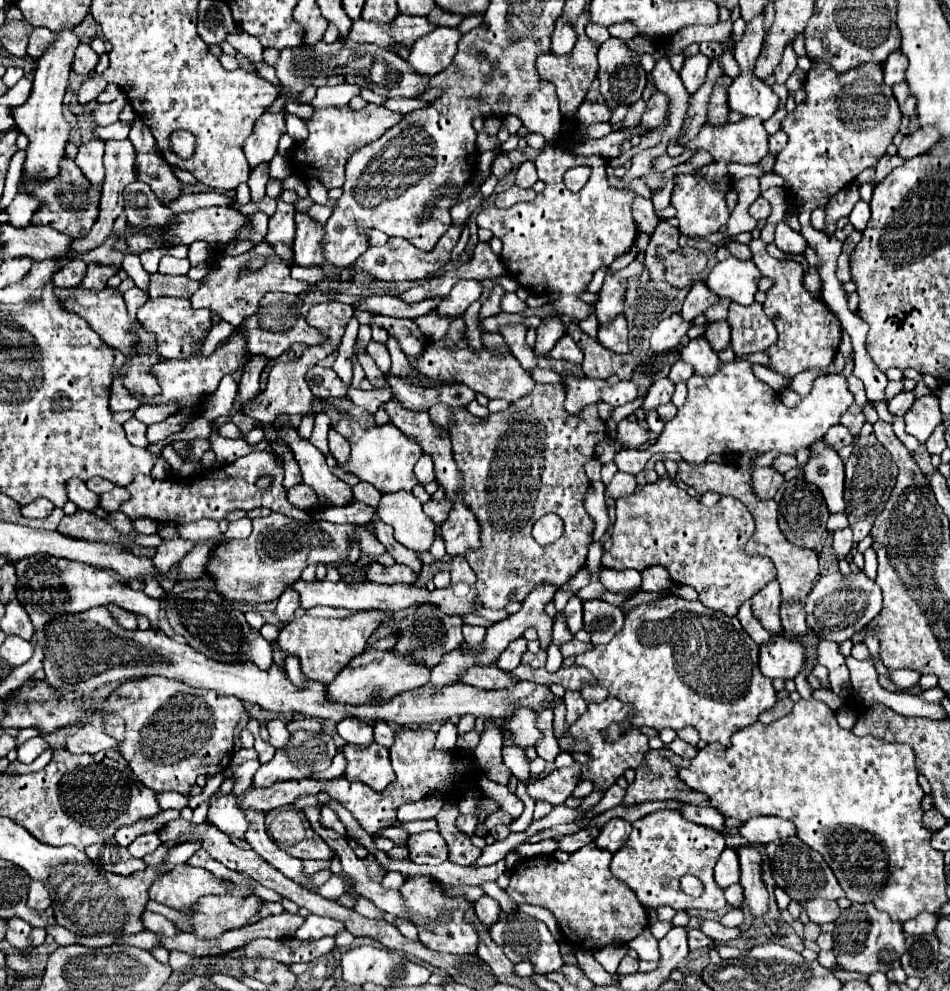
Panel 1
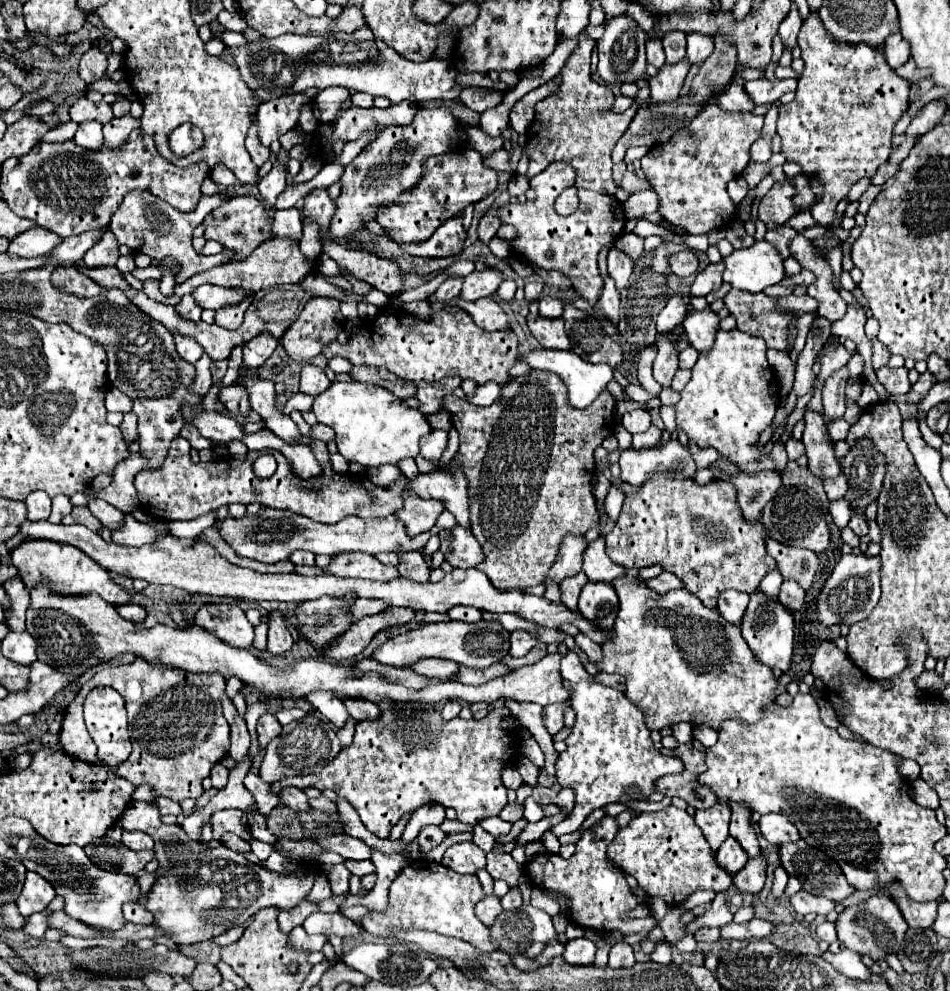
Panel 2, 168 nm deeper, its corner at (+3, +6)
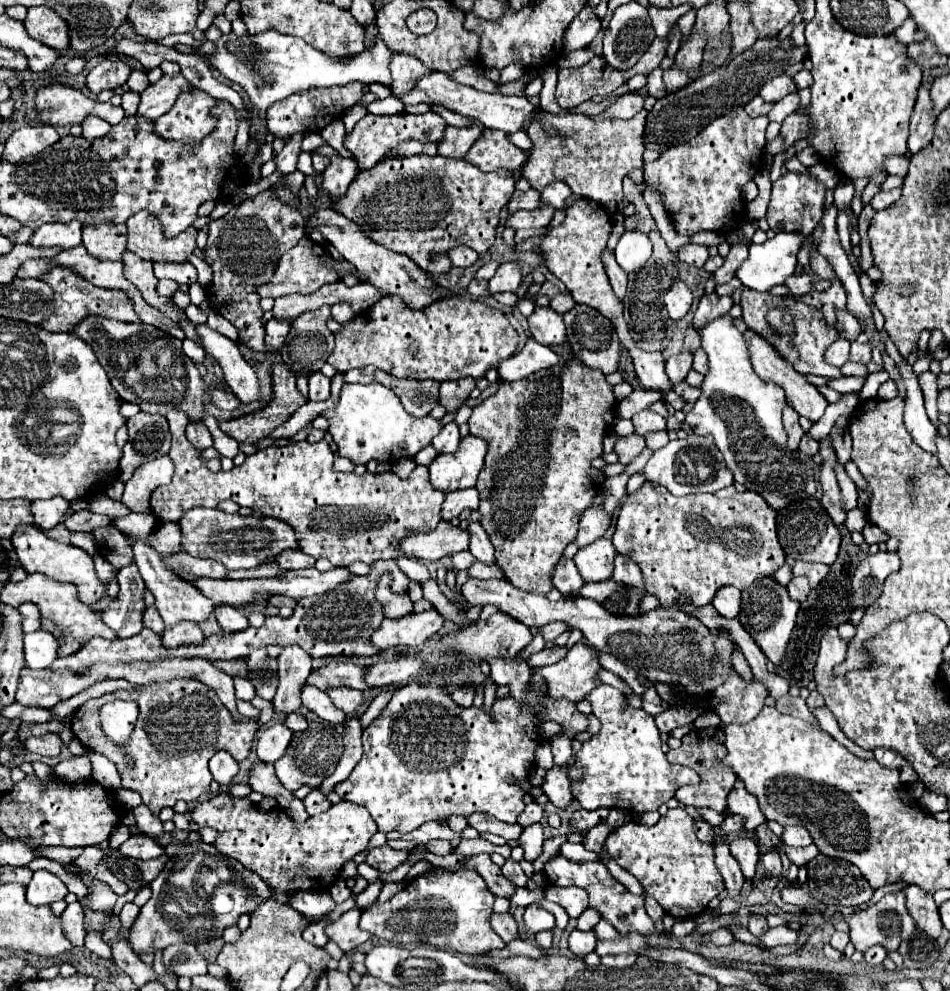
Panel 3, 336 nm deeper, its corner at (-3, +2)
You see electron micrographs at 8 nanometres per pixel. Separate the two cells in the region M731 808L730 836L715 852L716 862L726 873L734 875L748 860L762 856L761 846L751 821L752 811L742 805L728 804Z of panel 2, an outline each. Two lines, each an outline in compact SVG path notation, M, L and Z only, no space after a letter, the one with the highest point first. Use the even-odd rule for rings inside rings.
M728 804L731 808L731 818L729 822L730 837L735 839L742 847L748 860L758 859L762 856L761 846L757 839L757 834L751 821L752 811L742 805Z
M727 837L721 847L715 852L716 862L726 873L734 875L747 864L748 857L739 843L732 837Z

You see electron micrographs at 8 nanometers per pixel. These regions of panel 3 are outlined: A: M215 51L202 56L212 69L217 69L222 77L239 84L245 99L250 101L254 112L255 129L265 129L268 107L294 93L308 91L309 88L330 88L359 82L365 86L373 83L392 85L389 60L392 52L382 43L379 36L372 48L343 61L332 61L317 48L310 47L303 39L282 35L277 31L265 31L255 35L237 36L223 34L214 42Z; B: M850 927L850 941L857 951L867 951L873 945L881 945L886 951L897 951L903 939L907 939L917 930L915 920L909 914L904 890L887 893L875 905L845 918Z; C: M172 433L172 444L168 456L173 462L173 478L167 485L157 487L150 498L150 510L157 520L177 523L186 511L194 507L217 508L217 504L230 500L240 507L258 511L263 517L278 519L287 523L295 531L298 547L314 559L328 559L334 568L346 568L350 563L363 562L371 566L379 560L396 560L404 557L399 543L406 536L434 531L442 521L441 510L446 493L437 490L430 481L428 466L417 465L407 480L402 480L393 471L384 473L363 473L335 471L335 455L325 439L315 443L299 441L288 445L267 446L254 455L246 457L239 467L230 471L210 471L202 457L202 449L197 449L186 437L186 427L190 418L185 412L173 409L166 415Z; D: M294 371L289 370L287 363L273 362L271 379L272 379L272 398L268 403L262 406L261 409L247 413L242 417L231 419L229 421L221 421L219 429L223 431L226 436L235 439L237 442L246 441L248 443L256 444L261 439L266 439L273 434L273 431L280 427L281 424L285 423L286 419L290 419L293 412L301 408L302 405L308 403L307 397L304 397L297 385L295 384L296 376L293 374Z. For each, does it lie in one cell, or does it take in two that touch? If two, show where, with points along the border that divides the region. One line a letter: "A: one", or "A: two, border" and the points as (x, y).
A: one
B: one
C: one
D: one

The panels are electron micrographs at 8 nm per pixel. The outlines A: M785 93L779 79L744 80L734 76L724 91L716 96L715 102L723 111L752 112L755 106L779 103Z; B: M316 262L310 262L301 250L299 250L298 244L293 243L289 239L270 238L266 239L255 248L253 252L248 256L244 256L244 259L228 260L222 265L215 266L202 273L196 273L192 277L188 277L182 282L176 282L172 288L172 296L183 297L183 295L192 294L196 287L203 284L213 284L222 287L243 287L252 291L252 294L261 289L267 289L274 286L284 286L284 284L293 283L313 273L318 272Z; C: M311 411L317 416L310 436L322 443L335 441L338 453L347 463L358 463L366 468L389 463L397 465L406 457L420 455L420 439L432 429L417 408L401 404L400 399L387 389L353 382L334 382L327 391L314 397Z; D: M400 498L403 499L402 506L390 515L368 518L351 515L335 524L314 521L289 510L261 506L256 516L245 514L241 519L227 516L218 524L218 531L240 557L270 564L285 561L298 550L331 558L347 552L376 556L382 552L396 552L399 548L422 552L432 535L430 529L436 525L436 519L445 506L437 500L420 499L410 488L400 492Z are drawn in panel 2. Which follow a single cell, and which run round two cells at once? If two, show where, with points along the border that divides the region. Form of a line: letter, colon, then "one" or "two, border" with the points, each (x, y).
A: two, border (744, 80), (742, 84), (743, 92), (756, 105)
B: one
C: two, border (318, 423), (326, 424), (334, 432), (335, 440)
D: two, border (392, 513), (402, 524), (409, 537), (416, 537), (422, 532), (429, 531)

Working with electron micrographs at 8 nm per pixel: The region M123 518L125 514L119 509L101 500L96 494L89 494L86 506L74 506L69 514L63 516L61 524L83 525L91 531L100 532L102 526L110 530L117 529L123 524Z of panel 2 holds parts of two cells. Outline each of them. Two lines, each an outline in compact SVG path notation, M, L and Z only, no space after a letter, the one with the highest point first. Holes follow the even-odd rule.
M96 494L88 495L88 503L86 503L86 507L91 510L91 513L96 519L99 519L102 526L107 529L117 529L117 527L120 527L120 525L123 524L125 514L105 502L105 500L98 498Z
M74 506L69 514L63 516L61 524L72 525L78 524L91 529L91 531L100 532L102 528L99 519L91 513L91 510L86 506Z

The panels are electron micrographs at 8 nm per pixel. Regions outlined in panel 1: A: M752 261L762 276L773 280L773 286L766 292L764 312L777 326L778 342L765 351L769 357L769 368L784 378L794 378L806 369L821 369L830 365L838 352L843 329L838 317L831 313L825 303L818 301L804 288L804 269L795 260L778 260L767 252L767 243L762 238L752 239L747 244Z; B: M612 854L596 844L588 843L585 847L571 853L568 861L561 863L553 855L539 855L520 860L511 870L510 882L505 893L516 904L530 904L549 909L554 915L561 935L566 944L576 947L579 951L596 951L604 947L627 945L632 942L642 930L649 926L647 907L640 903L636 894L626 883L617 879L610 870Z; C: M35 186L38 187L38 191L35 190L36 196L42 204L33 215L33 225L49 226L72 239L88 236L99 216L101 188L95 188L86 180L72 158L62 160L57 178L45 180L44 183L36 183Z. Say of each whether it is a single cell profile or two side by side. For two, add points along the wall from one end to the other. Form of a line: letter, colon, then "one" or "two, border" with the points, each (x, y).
A: one
B: one
C: one

